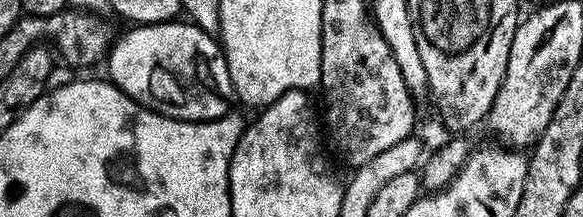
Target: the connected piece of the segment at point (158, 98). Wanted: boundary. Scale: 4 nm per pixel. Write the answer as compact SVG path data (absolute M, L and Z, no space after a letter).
M168 21L166 23L148 23L135 25L119 40L112 42L109 54L106 56L107 71L110 82L114 83L129 96L136 99L140 105L155 111L159 115L168 115L170 119L185 119L202 121L205 119L220 119L228 114L227 102L232 102L233 92L231 78L227 68L227 59L223 48L217 42L214 34L202 31L190 21Z

